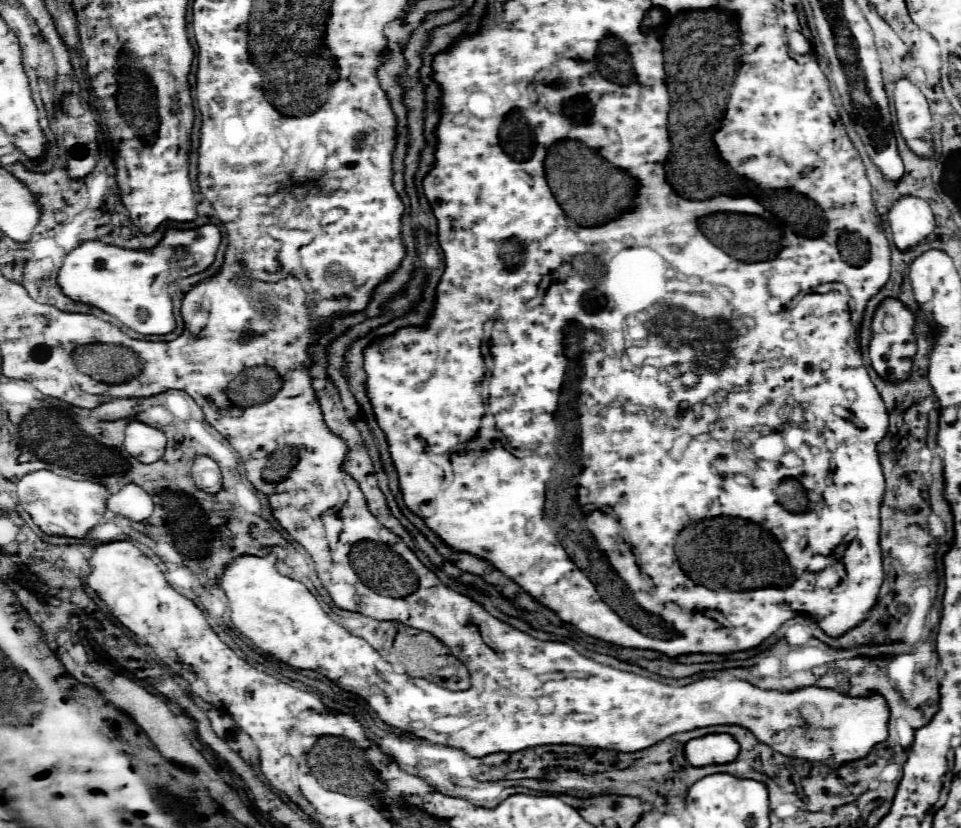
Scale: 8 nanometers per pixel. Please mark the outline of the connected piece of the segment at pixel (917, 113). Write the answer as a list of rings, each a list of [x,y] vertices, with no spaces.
[[[907,78],[895,82],[895,110],[899,118],[899,130],[907,140],[907,146],[919,156],[933,156],[933,144],[921,138],[931,136],[931,112],[925,96]]]

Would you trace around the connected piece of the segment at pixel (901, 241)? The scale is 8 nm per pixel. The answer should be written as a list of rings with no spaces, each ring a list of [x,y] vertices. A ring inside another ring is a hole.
[[[907,196],[895,202],[889,210],[889,226],[895,246],[899,250],[907,250],[933,232],[935,218],[925,200]]]

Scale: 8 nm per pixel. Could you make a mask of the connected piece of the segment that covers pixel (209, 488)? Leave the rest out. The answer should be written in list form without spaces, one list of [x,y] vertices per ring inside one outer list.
[[[195,456],[193,460],[193,480],[197,488],[215,494],[223,488],[223,474],[219,464],[209,456]]]

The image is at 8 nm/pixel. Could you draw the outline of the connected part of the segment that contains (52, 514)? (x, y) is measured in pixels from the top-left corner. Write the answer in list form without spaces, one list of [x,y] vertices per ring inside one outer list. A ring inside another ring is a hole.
[[[39,470],[25,476],[25,480],[17,486],[19,502],[23,510],[33,518],[33,522],[45,532],[45,534],[57,534],[57,536],[71,536],[71,538],[83,538],[93,526],[97,526],[103,520],[105,504],[109,494],[105,494],[103,486],[89,480],[71,480],[65,476],[57,476],[51,470]]]

